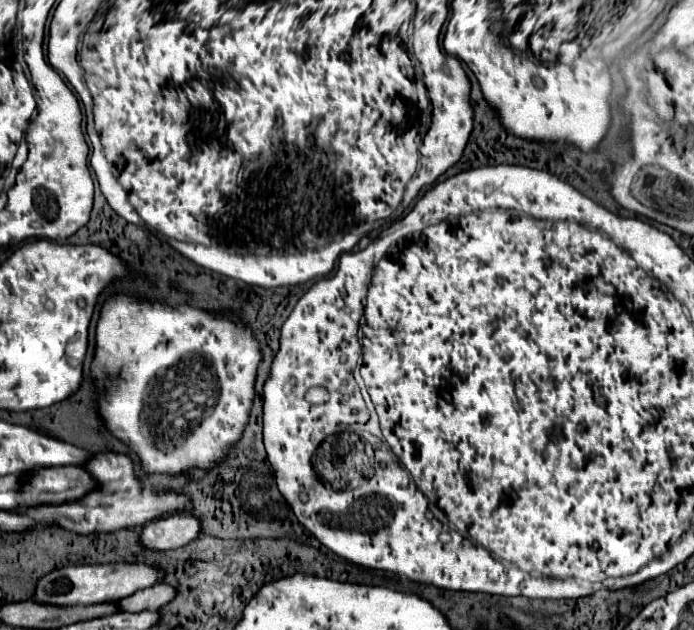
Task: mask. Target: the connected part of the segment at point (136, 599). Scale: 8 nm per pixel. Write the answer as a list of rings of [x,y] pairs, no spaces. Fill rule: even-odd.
[[[159,583],[153,585],[151,589],[143,589],[133,593],[131,597],[121,601],[121,609],[123,611],[145,611],[145,609],[161,609],[165,607],[165,603],[169,603],[173,597],[177,595],[175,587]]]

